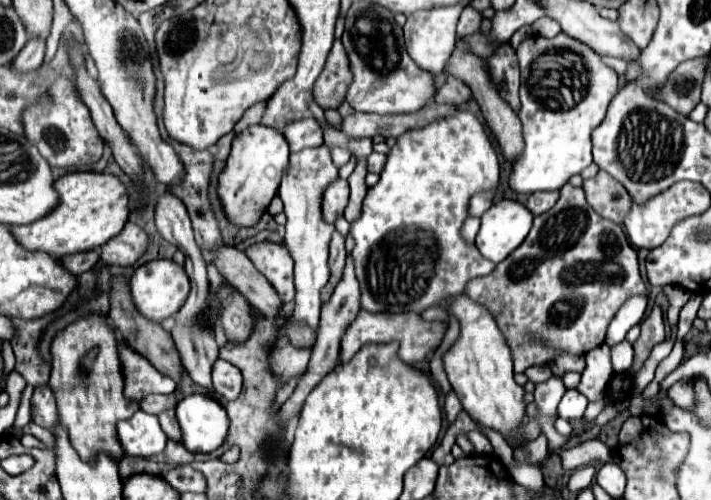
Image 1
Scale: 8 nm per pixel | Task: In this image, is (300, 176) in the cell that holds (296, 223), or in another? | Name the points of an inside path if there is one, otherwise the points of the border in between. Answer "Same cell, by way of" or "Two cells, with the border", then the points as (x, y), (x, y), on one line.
Same cell, by way of (301, 200)

